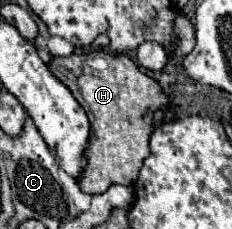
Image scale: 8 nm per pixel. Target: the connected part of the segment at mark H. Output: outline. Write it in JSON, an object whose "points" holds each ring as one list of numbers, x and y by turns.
{"points":[[98,51,98,57,108,63,108,71,96,71,92,67,96,53,74,53,70,57,54,57,48,69,72,91,82,109,90,119,90,149,86,153,88,165,80,177,80,189,86,193,104,193,112,183,118,185,134,185,138,179,138,171,146,155,150,155,150,135,154,133,154,111,166,111,172,107,170,97,162,91,160,83,148,75,144,75,138,65,128,55,114,55,106,51]]}

